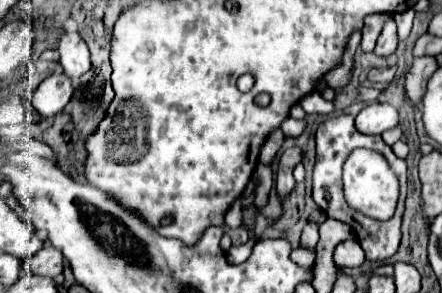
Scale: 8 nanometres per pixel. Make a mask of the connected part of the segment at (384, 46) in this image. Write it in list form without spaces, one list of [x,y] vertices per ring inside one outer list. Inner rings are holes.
[[[390,19],[390,21],[384,25],[384,29],[382,29],[380,37],[378,37],[378,43],[376,43],[376,47],[374,47],[374,53],[380,55],[380,57],[388,57],[388,55],[392,55],[392,53],[396,51],[396,45],[398,45],[396,23],[394,23],[394,19]]]

